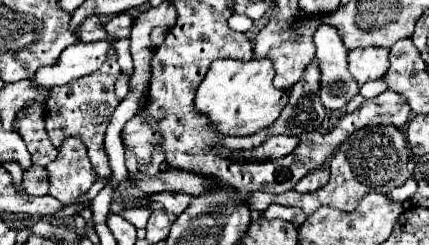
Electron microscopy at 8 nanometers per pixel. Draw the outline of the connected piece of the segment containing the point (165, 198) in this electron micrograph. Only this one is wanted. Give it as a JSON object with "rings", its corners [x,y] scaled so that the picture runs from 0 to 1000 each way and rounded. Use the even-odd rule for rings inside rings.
{"rings":[[[368,788],[368,820],[378,829],[387,869],[420,878],[448,829],[448,796],[434,796],[434,788]]]}

